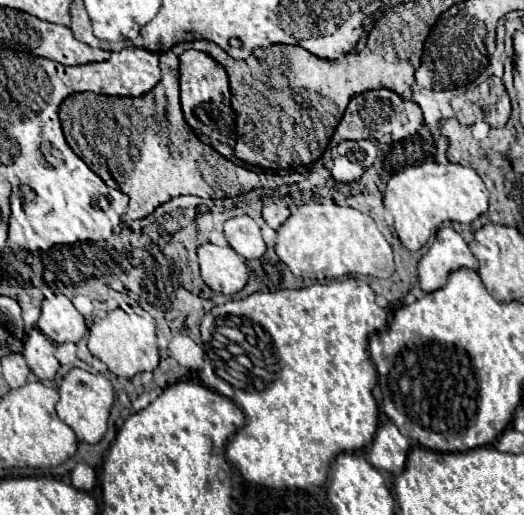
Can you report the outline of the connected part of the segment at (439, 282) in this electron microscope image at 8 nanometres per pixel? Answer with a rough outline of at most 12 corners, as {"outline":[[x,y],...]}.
{"outline":[[441,227],[419,261],[425,293],[445,285],[459,267],[477,269],[479,261],[463,237]]}

